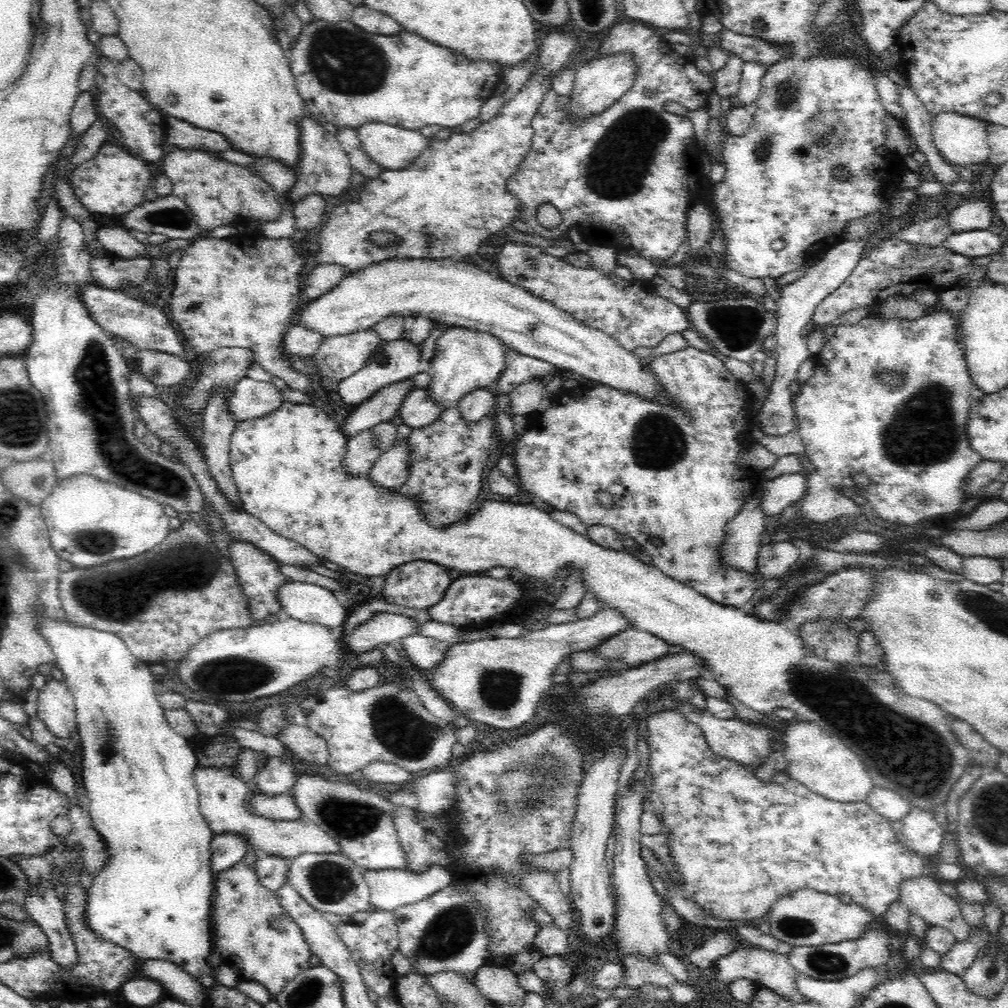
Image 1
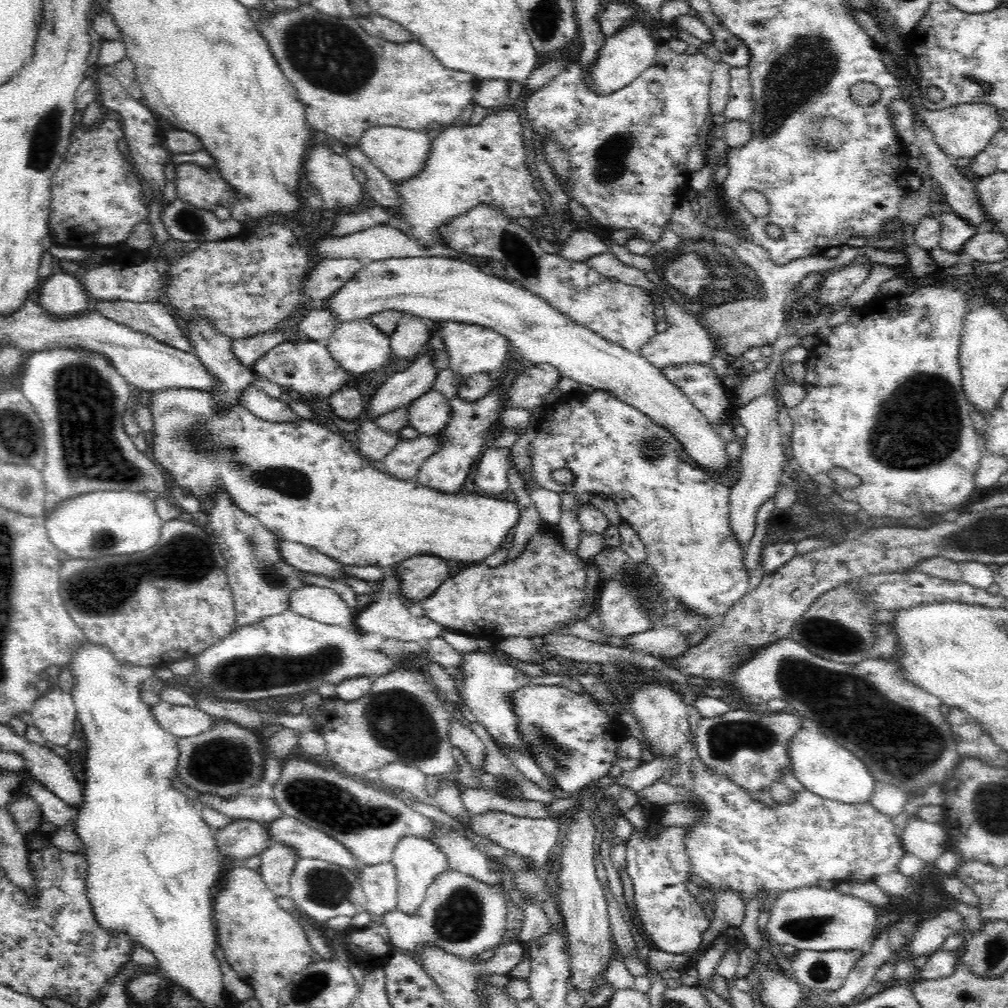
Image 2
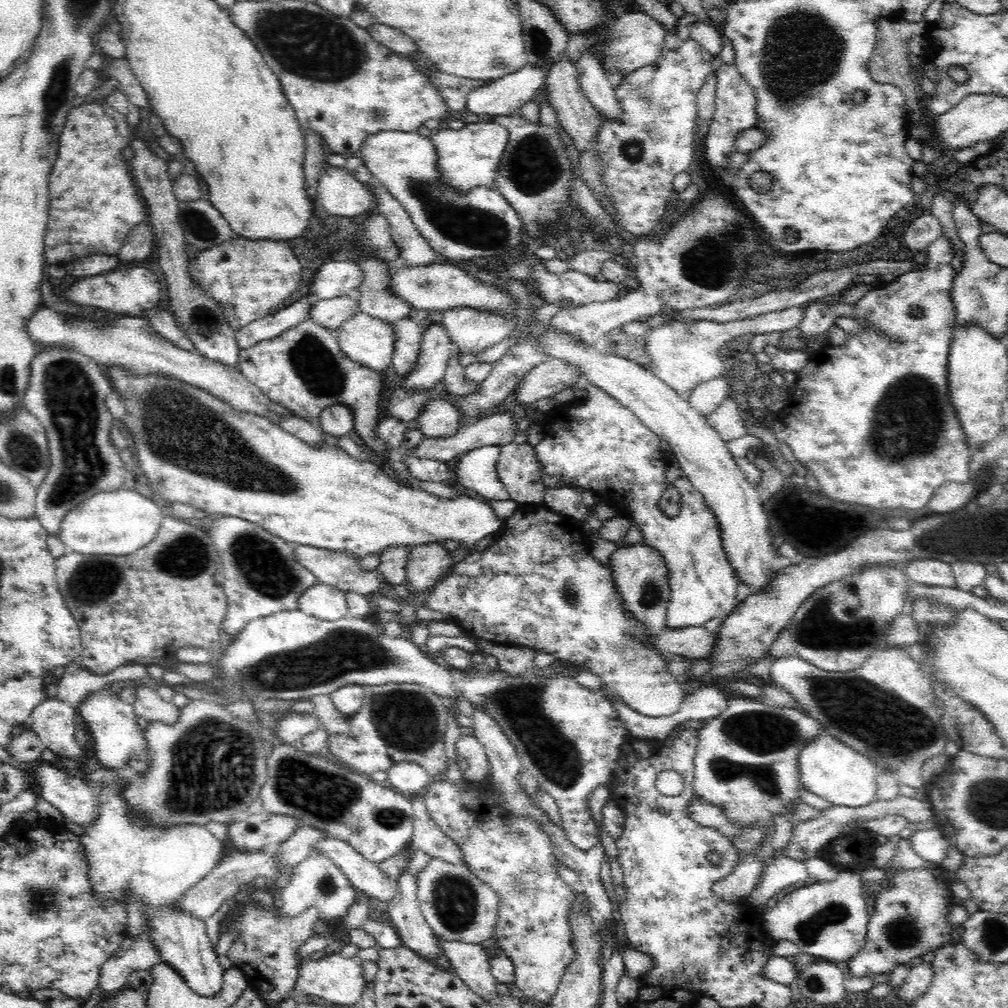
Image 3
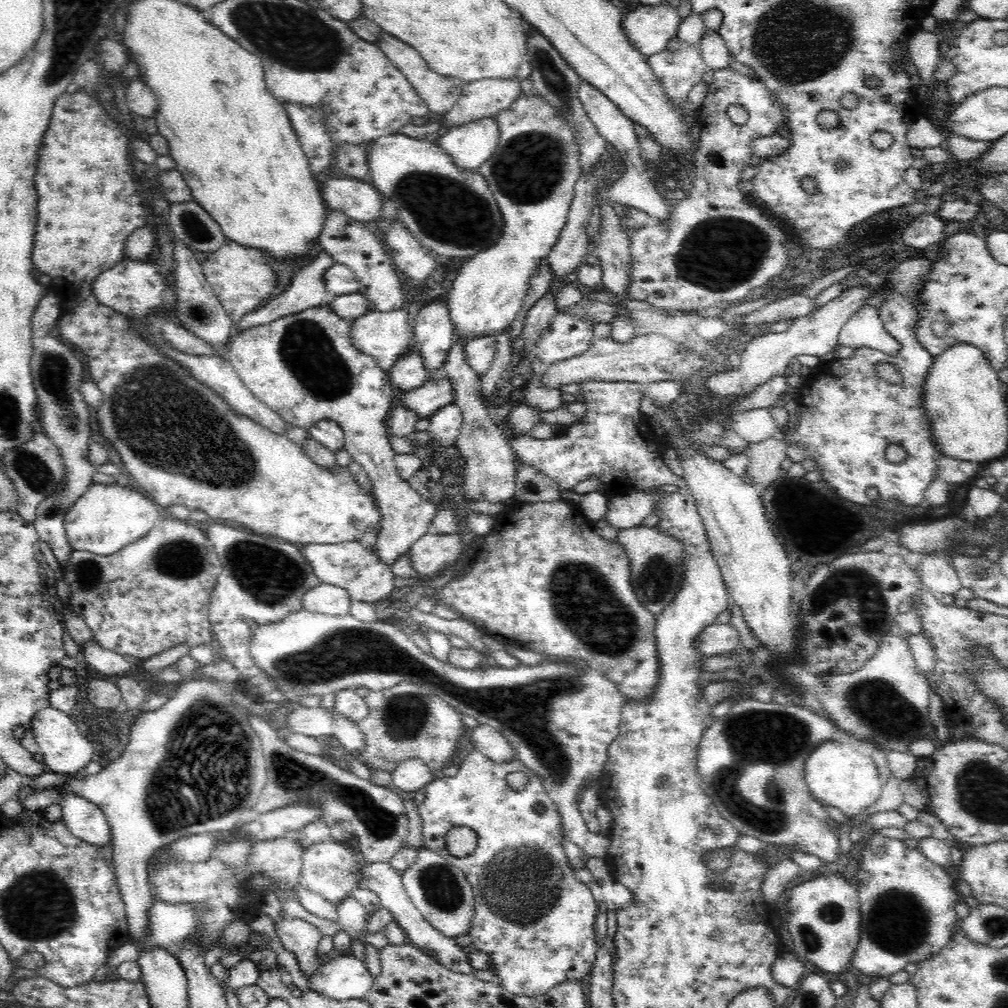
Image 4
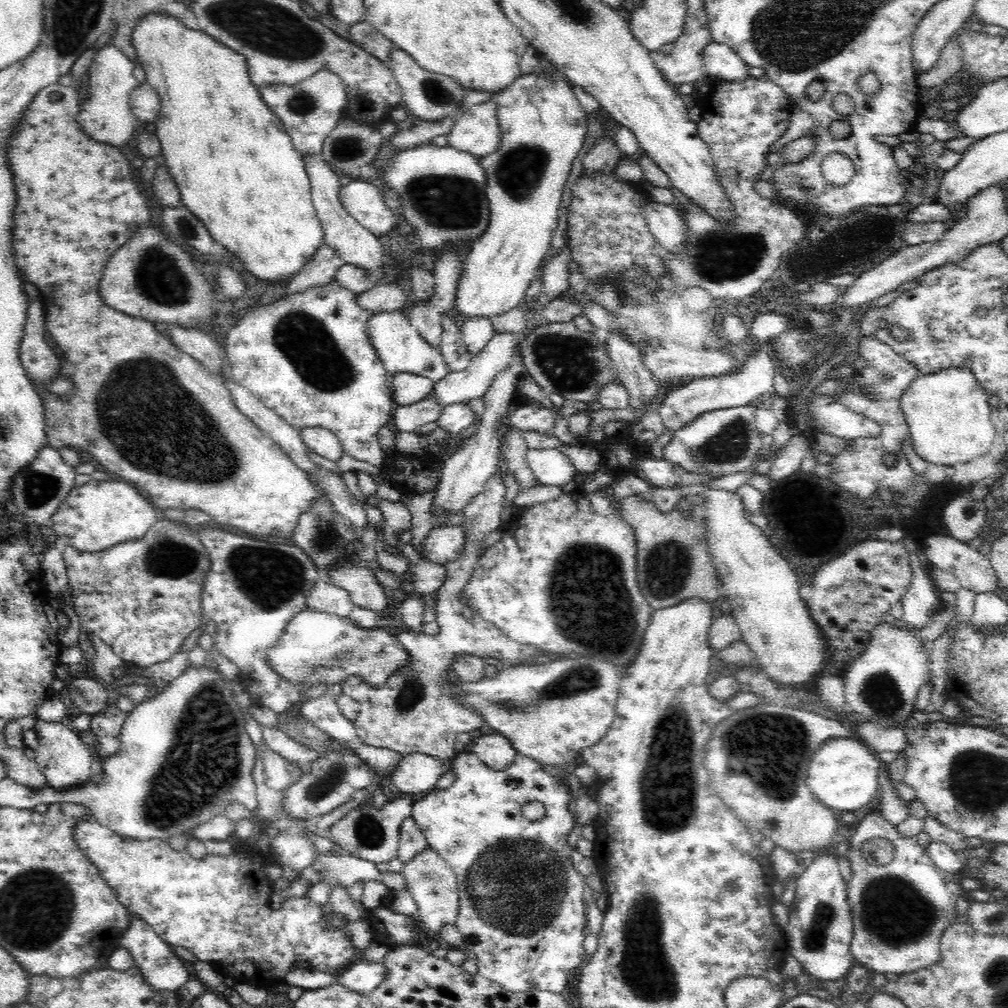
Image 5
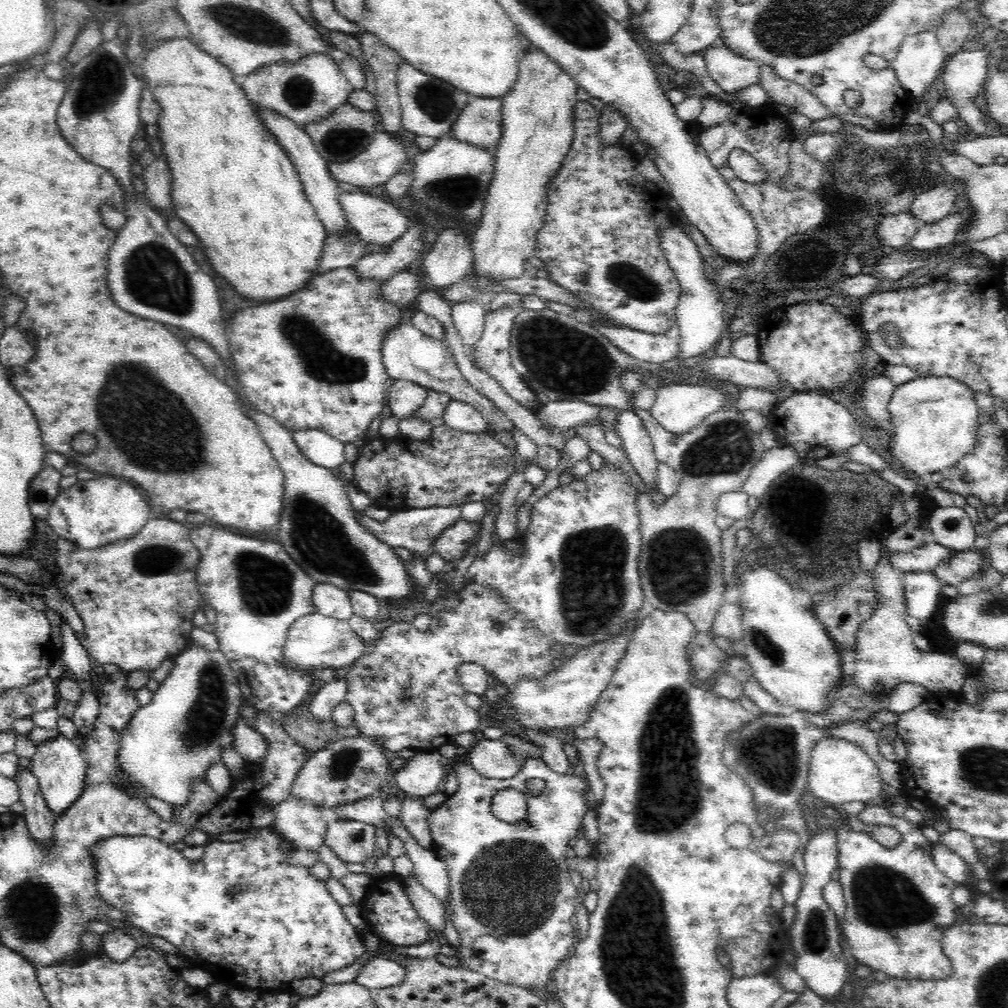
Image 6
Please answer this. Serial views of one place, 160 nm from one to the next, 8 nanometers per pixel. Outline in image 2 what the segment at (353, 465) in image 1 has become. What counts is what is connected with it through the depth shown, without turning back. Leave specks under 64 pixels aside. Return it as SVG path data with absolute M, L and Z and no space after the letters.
M374 420L365 421L355 431L357 452L370 462L380 462L402 439L400 433L382 430Z

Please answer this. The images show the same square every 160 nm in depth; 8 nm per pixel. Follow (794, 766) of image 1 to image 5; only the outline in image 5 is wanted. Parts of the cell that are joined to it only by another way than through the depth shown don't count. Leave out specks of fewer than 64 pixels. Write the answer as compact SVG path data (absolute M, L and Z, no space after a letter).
M836 738L824 742L809 760L806 784L813 795L837 813L871 806L880 795L878 776L883 763L858 738Z

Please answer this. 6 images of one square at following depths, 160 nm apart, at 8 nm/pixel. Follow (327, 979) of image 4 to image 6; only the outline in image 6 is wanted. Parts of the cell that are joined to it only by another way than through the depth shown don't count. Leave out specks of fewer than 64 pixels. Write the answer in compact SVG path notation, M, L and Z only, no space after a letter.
M372 957L360 968L353 981L366 988L377 989L401 983L405 976L406 969L398 962Z

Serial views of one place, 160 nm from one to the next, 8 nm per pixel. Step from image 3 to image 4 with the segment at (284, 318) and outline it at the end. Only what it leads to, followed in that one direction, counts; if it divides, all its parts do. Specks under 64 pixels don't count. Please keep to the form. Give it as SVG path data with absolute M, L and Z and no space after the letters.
M322 252L314 264L306 266L302 272L298 272L290 284L290 288L281 292L275 299L264 304L264 306L256 309L254 312L250 312L242 316L242 320L239 320L238 330L248 330L248 328L256 328L256 326L262 326L262 324L270 324L278 318L286 318L286 316L292 316L292 314L298 314L298 312L304 312L307 308L314 308L314 306L321 306L323 303L329 303L335 294L327 291L325 285L324 273L335 262L333 258L330 258L326 252Z

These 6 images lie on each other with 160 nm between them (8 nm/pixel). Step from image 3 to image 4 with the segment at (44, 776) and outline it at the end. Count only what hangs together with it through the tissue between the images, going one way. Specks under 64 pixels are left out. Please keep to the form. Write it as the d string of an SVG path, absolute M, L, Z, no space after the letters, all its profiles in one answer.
M64 793L57 802L63 812L63 822L71 832L72 837L80 838L95 848L111 846L111 829L106 815L98 805L84 796Z

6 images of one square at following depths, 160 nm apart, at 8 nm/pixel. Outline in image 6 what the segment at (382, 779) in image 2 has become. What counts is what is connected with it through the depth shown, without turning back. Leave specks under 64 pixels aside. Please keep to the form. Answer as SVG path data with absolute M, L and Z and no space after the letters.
M439 750L406 754L404 766L394 771L395 782L410 797L428 796L438 792L445 766Z

